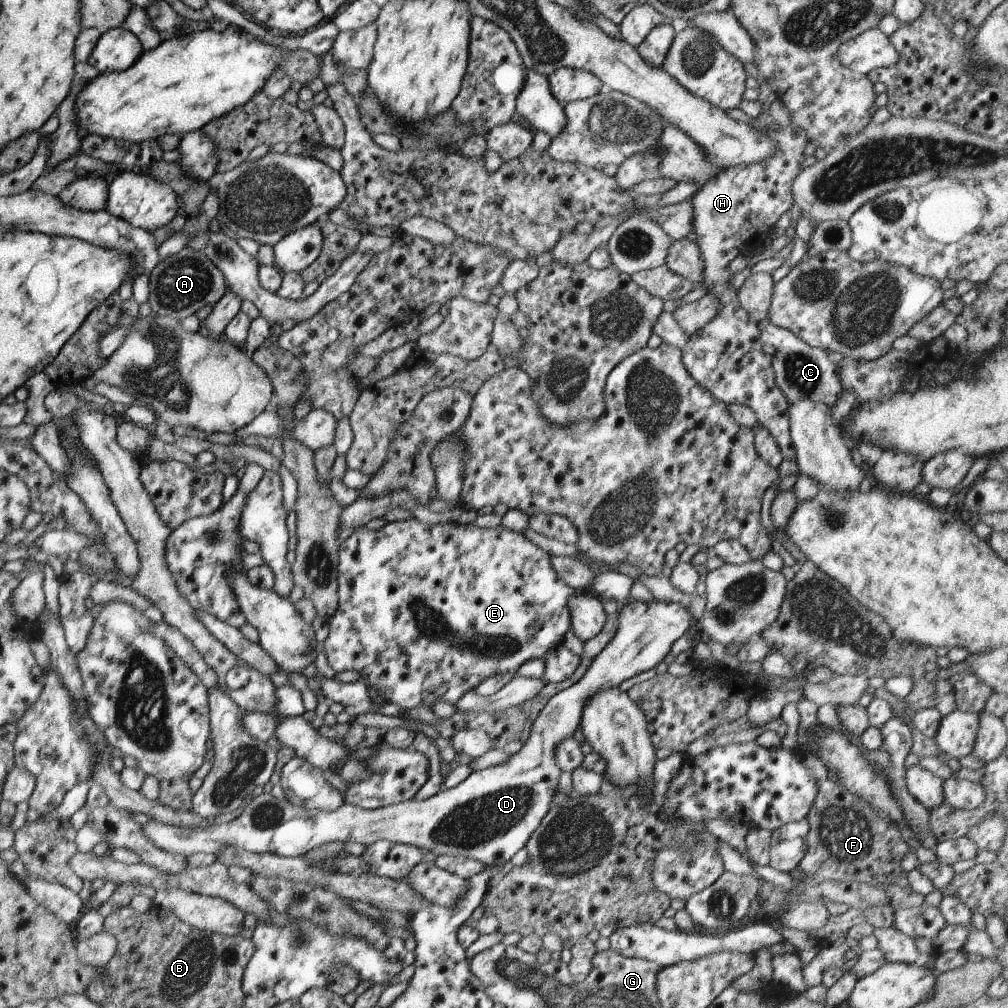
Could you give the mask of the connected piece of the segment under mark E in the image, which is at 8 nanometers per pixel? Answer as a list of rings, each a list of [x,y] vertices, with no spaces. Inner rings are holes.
[[[409,518],[401,522],[386,523],[380,530],[372,531],[357,527],[346,540],[338,545],[337,610],[327,619],[329,633],[323,641],[322,649],[328,667],[333,673],[344,670],[359,672],[366,686],[377,688],[384,702],[395,704],[401,711],[409,710],[419,704],[429,707],[435,700],[454,705],[463,694],[477,688],[479,683],[486,678],[495,674],[505,674],[505,672],[511,674],[511,672],[516,672],[523,662],[531,658],[542,658],[548,650],[559,645],[565,632],[570,630],[567,600],[575,594],[575,590],[573,586],[563,584],[553,572],[550,555],[531,543],[524,535],[501,528],[501,525],[492,529],[479,528],[473,523],[428,525]]]

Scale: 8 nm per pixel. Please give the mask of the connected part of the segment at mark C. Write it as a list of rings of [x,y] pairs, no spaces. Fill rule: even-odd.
[[[767,319],[759,323],[759,329],[760,340],[774,348],[770,358],[774,381],[788,404],[795,404],[798,400],[808,398],[811,402],[821,402],[831,408],[837,402],[837,396],[841,394],[841,384],[837,378],[837,363],[828,359],[827,352],[805,344],[799,337],[773,326]]]

